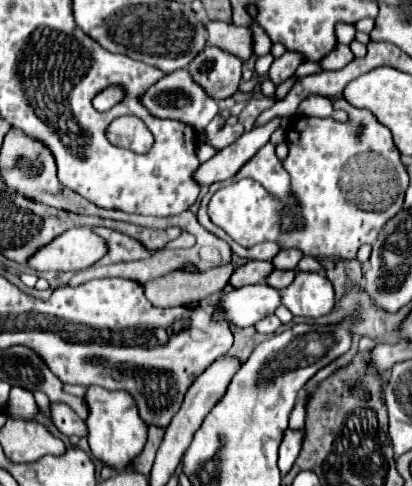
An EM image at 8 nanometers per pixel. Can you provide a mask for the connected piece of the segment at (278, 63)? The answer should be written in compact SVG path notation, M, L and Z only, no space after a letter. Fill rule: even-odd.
M285 53L285 55L281 55L279 59L273 61L273 65L269 69L269 75L273 75L273 79L281 79L281 83L283 83L295 73L299 63L301 63L299 53Z

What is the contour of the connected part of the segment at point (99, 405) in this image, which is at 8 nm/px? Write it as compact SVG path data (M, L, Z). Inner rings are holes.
M87 387L85 401L89 407L87 429L89 429L89 447L93 455L117 469L123 469L135 455L141 453L147 441L147 423L139 417L139 409L133 397L127 391L107 391L103 387Z

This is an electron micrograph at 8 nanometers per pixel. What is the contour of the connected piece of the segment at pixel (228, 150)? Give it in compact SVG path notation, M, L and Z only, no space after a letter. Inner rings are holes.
M273 117L267 125L243 133L235 143L217 151L209 161L201 163L193 173L193 181L199 187L209 187L211 183L233 177L243 167L243 163L249 161L249 157L253 157L269 141L271 133L279 127L281 127L281 117Z

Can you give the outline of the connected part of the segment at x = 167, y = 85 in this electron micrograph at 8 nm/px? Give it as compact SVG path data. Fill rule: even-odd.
M177 69L173 73L167 73L157 83L153 83L141 95L141 103L143 103L143 107L147 111L153 113L153 117L159 117L159 119L175 119L175 121L181 121L181 123L191 125L195 129L207 127L207 123L219 113L217 111L217 101L211 99L209 95L205 95L205 91L197 83L193 83L193 79L189 79L189 75L187 75L185 69Z

